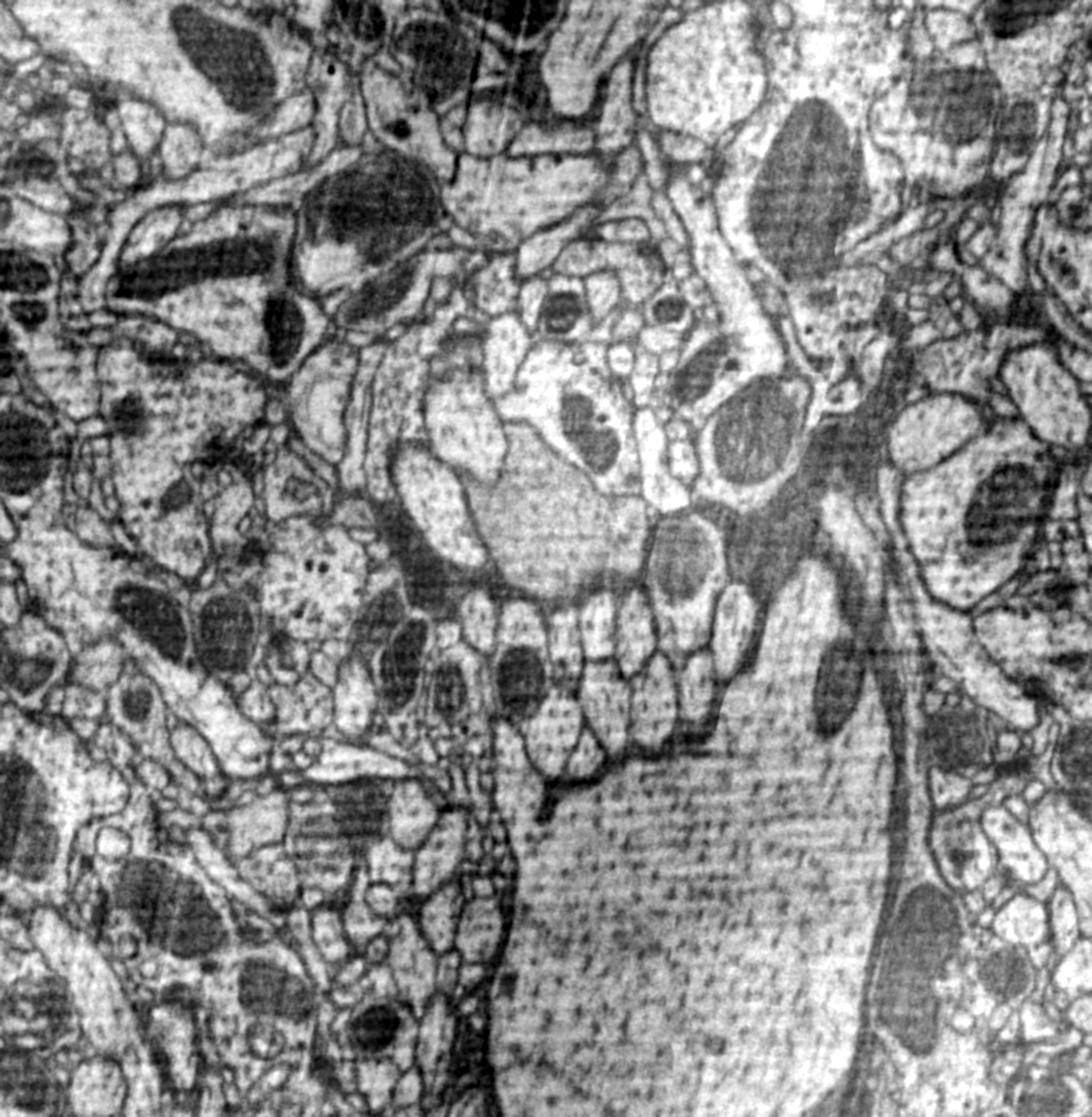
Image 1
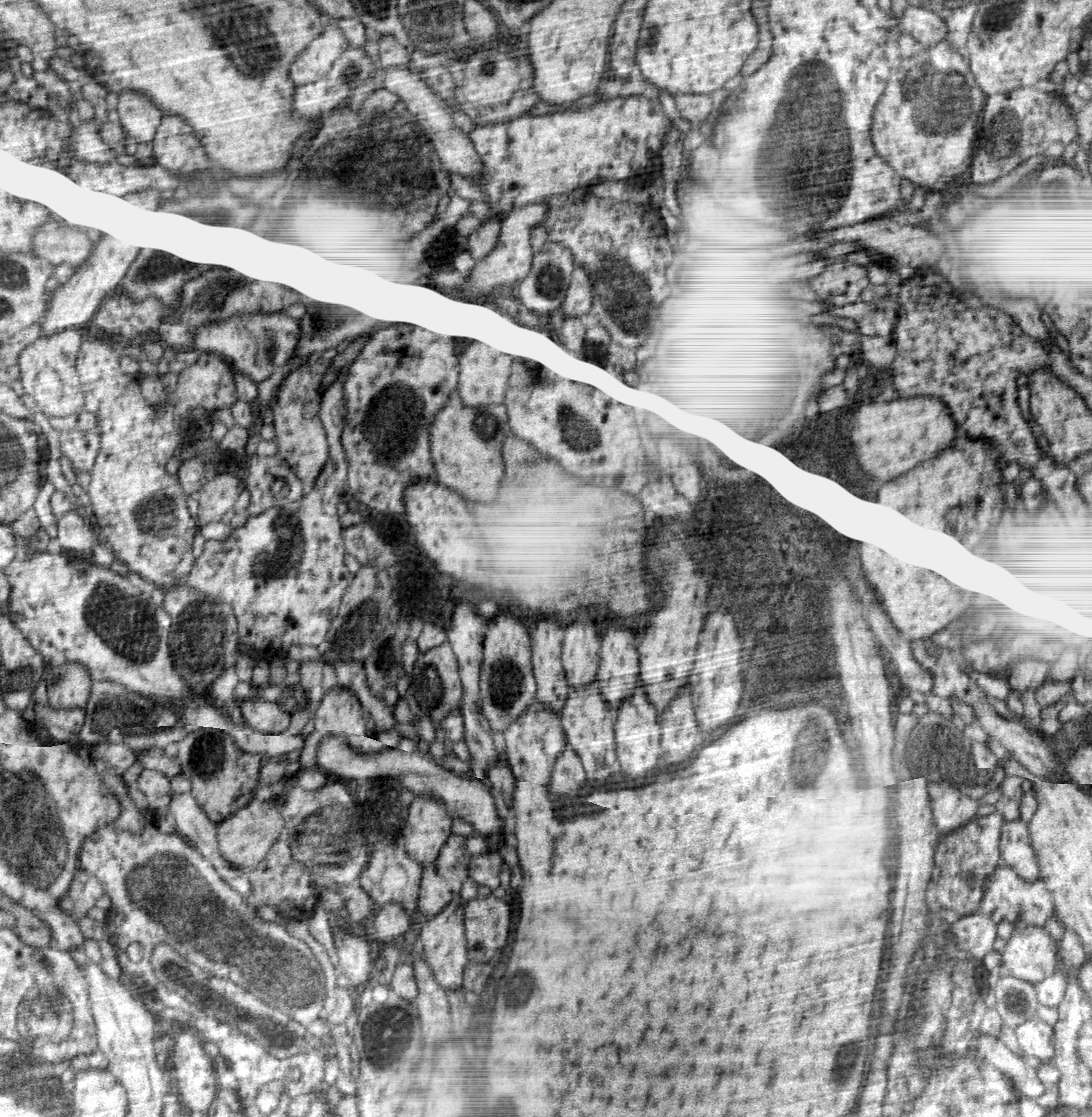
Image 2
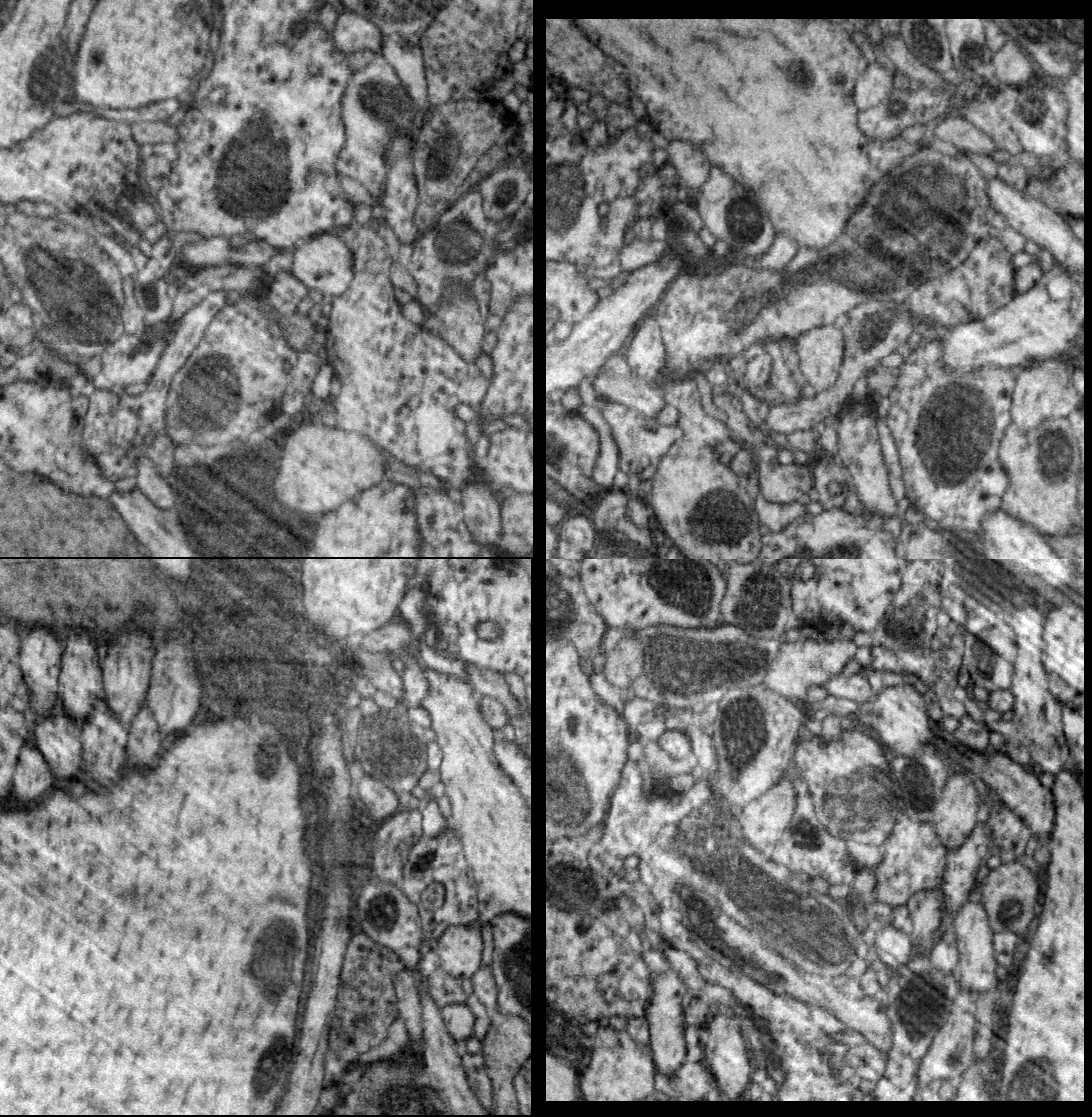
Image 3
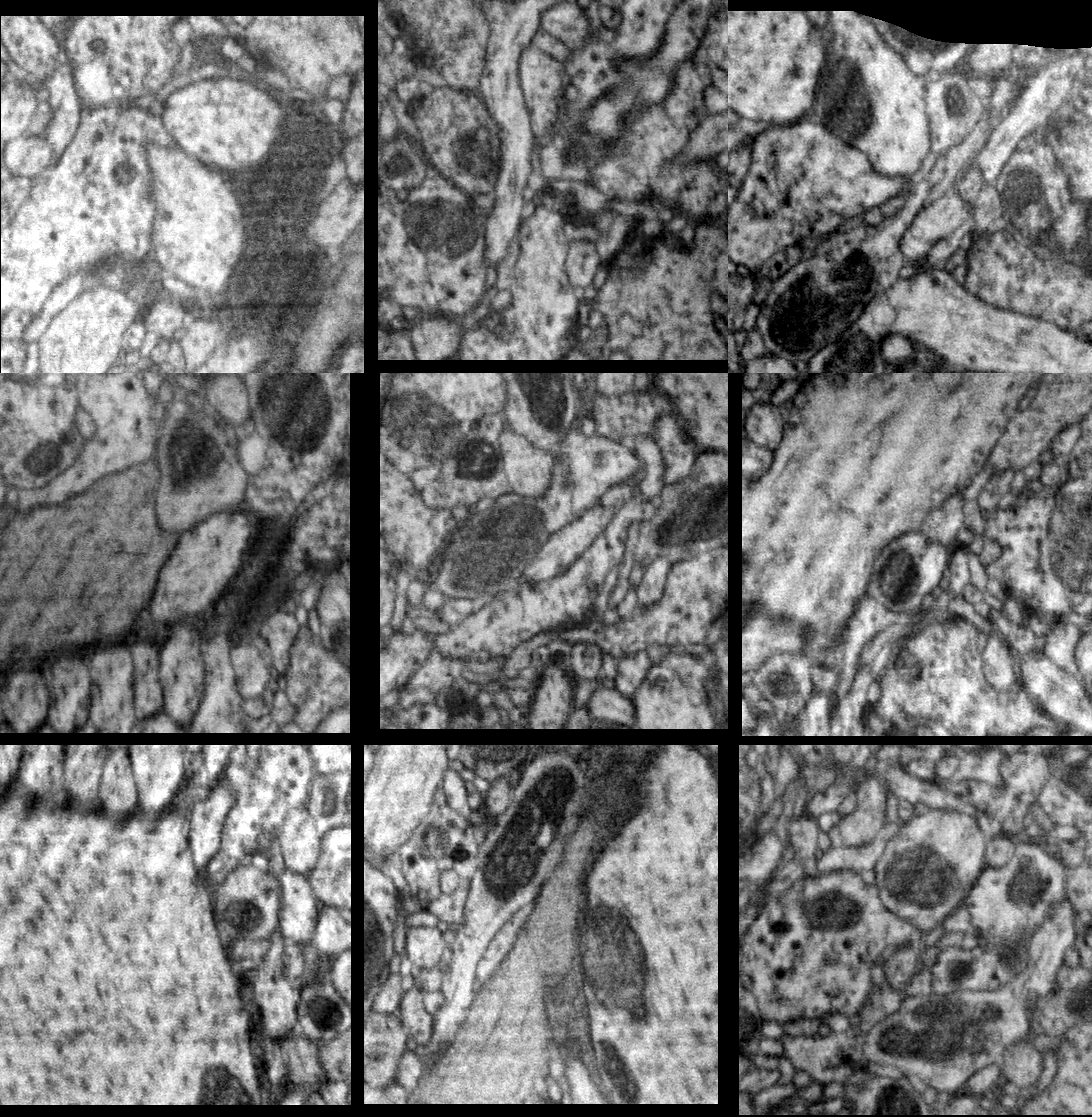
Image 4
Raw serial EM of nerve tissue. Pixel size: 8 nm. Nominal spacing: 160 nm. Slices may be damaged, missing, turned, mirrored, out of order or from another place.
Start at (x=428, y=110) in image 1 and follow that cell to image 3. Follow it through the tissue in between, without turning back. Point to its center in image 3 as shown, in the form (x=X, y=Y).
(x=1046, y=227)

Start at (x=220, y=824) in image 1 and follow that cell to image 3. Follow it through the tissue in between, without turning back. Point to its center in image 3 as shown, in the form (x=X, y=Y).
(x=764, y=822)

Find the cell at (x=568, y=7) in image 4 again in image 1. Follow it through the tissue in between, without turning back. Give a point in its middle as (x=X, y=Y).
(x=947, y=28)

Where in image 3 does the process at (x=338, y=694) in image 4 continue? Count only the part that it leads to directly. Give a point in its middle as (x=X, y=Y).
(x=932, y=667)

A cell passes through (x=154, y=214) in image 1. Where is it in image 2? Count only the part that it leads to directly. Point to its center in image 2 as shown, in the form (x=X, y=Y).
(x=77, y=302)

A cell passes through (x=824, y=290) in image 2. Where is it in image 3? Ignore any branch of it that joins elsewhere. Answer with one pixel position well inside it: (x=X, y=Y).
(x=286, y=297)

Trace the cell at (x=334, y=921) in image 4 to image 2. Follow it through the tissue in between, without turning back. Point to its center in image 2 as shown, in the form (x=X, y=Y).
(x=391, y=922)

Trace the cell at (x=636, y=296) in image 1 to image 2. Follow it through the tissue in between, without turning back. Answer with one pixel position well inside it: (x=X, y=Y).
(x=625, y=251)

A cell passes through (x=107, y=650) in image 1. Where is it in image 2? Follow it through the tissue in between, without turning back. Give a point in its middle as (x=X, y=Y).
(x=68, y=688)

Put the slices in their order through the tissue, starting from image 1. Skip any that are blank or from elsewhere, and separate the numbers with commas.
1, 2, 3, 4

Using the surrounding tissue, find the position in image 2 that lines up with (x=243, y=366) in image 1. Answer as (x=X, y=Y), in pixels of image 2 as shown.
(x=224, y=367)

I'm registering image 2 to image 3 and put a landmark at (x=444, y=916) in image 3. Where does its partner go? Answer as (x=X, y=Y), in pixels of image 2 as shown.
(x=1017, y=928)

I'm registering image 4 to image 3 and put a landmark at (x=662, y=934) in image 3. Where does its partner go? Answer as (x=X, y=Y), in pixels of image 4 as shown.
(x=618, y=563)

